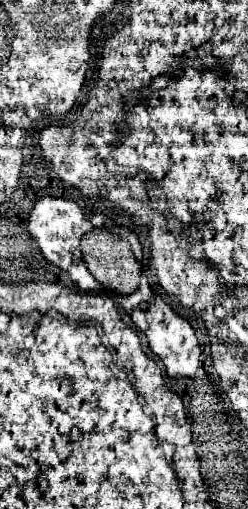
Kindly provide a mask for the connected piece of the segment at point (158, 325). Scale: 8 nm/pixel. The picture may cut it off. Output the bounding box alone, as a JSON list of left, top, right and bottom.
[122,283,200,377]

